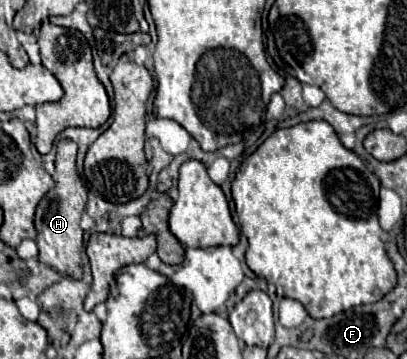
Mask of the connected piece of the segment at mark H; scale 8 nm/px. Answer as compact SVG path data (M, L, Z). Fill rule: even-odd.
M62 139L57 142L57 158L55 158L55 186L41 198L35 210L35 228L37 228L37 246L39 246L39 262L67 274L75 280L81 278L81 253L84 248L84 230L79 226L81 214L85 210L88 190L75 166L77 144Z

